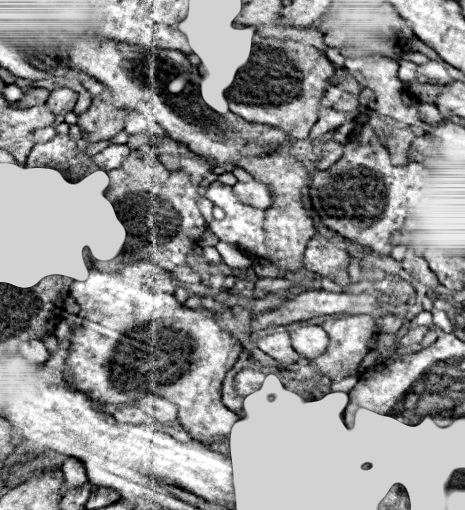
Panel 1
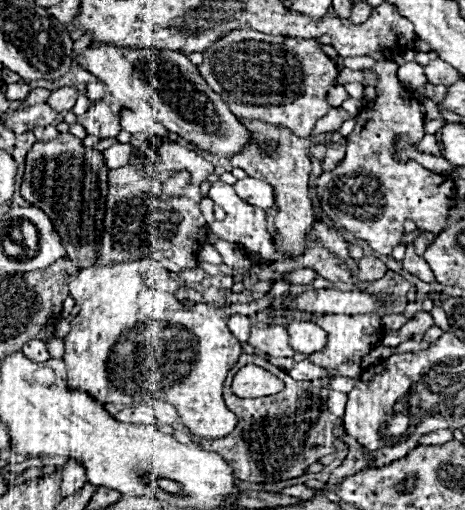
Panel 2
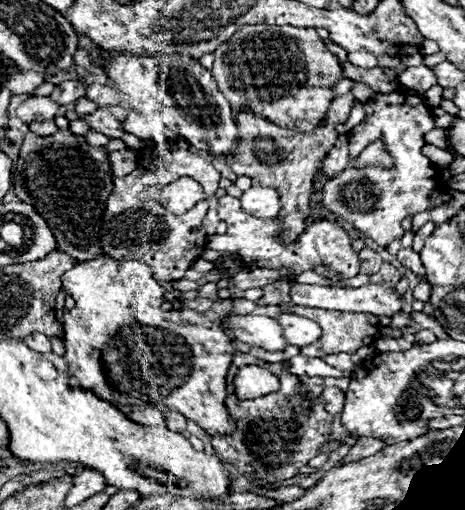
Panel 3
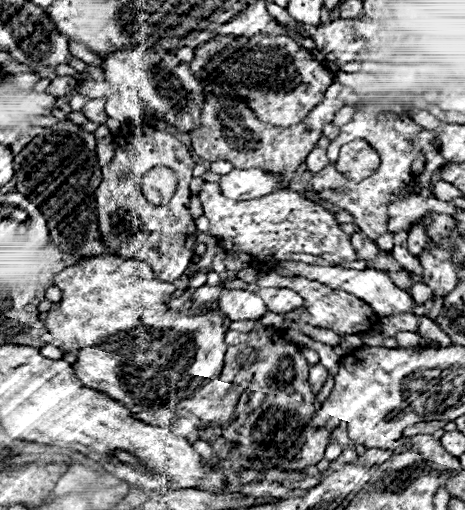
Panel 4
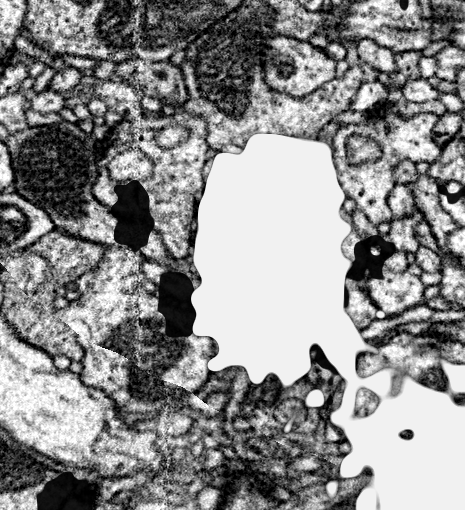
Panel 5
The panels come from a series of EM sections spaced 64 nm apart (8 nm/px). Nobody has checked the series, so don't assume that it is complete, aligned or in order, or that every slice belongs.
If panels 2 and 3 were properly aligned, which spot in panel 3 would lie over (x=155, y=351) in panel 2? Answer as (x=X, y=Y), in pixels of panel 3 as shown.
(x=145, y=353)

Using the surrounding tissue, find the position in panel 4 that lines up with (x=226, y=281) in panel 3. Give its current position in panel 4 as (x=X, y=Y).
(x=222, y=267)

